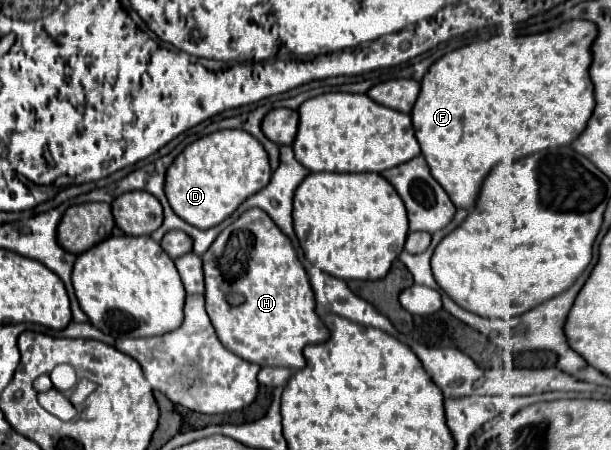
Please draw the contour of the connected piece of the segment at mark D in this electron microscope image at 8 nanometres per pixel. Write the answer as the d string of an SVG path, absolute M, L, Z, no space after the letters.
M221 130L189 144L169 166L165 194L179 218L207 230L229 218L249 196L257 194L271 178L269 156L257 138L245 130Z

